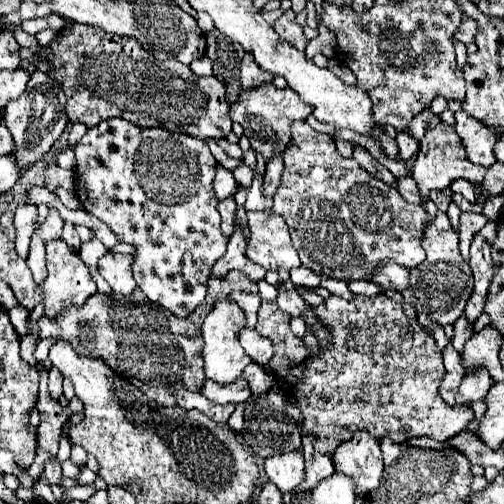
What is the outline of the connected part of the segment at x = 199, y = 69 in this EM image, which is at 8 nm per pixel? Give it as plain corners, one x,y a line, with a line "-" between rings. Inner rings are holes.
206,56
195,60
190,64
190,68
198,77
208,77
213,75
213,62

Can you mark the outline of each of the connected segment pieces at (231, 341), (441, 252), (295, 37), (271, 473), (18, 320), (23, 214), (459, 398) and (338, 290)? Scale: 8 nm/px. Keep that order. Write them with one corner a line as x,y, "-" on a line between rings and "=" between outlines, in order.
221,298
217,300
215,308
207,314
205,322
203,322
203,340
205,346
201,350
203,354
203,362
205,362
205,376
211,378
217,384
229,384
233,380
237,380
243,374
243,368
247,364
251,364
253,360
245,354
245,350
241,348
239,340
237,340
237,332
245,326
245,314
241,312
241,308
237,308
235,302
231,302
229,298
=
439,212
435,220
425,228
423,246
427,258
421,266
409,270
409,286
401,292
403,300
411,304
417,314
427,314
441,326
453,324
463,314
463,308
473,292
473,274
469,264
463,260
457,242
457,232
451,228
447,214
=
289,10
289,12
283,12
283,16
275,22
275,32
277,36
281,38
281,42
289,42
293,44
297,50
305,50
307,46
307,40
305,40
305,34
303,34
303,28
295,22
295,12
=
301,452
271,456
265,460
265,472
269,482
273,482
281,494
293,492
305,480
305,462
=
15,306
9,310
11,316
11,324
15,326
19,336
27,336
29,334
29,310
23,306
=
19,206
15,210
15,230
17,230
17,238
15,238
15,250
21,258
27,258
29,254
29,240
33,236
33,232
39,228
37,222
37,208
35,206
=
473,370
473,372
467,372
459,390
457,390
457,396
455,396
455,402
457,404
473,404
477,400
483,400
485,394
489,392
489,386
491,386
491,378
489,378
489,372
487,370
=
321,278
321,288
327,288
331,294
341,296
341,298
353,298
355,294
347,288
347,282
335,280
335,278

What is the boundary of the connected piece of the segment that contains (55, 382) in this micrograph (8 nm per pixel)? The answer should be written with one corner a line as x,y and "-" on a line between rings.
51,368
49,370
49,394
53,400
59,400
61,396
61,380
63,380
61,372
57,368

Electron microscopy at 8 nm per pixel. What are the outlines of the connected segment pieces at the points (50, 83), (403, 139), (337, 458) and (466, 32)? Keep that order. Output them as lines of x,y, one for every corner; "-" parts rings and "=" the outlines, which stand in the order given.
35,70
27,84
27,90
17,100
9,102
9,106
5,106
5,126
13,136
11,154
17,158
17,166
21,166
21,170
27,170
37,164
51,150
51,146
67,126
65,92
59,82
49,78
45,72
=
397,134
395,142
397,142
397,146
399,146
401,160
409,160
409,158
411,158
411,156
415,156
415,152
419,150
419,142
417,142
413,136
407,136
407,134
=
355,432
349,442
343,442
333,452
335,472
351,476
357,486
357,496
367,496
379,486
383,474
383,458
379,442
367,432
=
463,18
461,26
455,34
455,40
461,40
463,44
469,44
475,38
475,32
477,32
477,22
473,22
471,18

